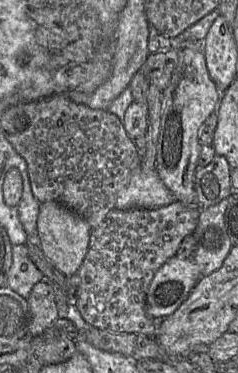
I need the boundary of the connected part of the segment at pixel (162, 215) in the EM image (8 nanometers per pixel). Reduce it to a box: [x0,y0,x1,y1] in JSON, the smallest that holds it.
[74,201,200,338]

